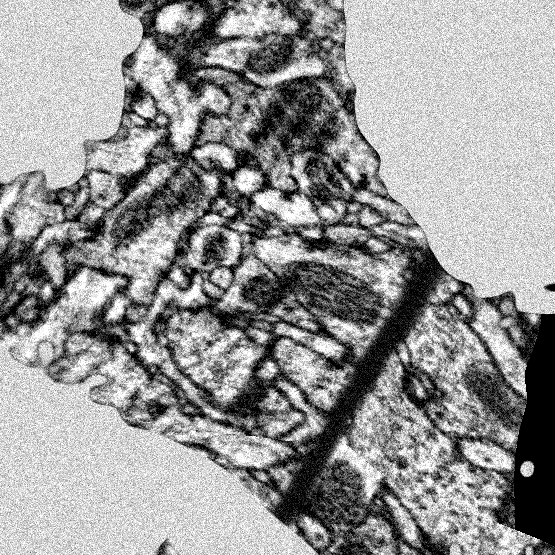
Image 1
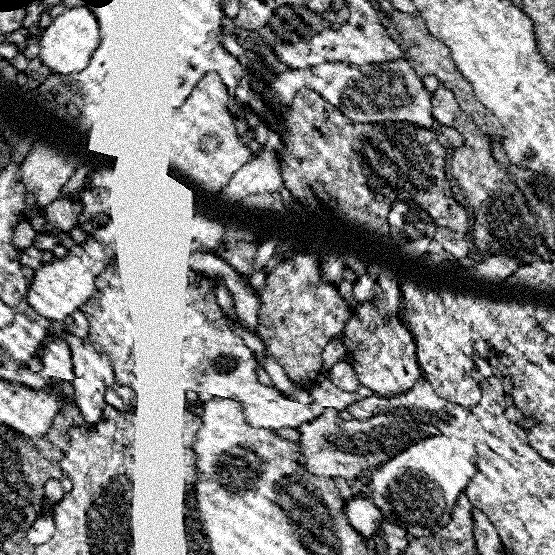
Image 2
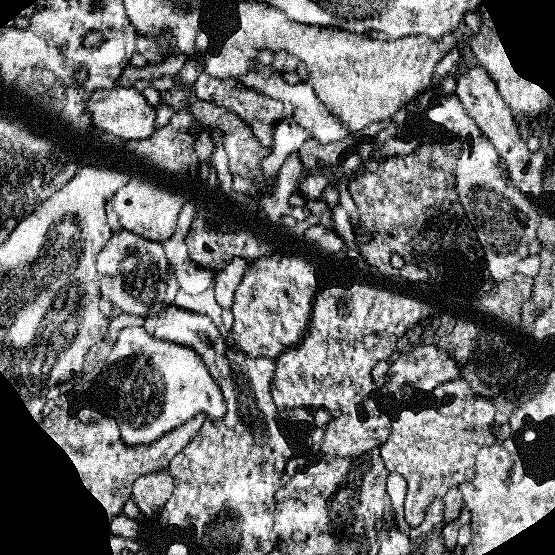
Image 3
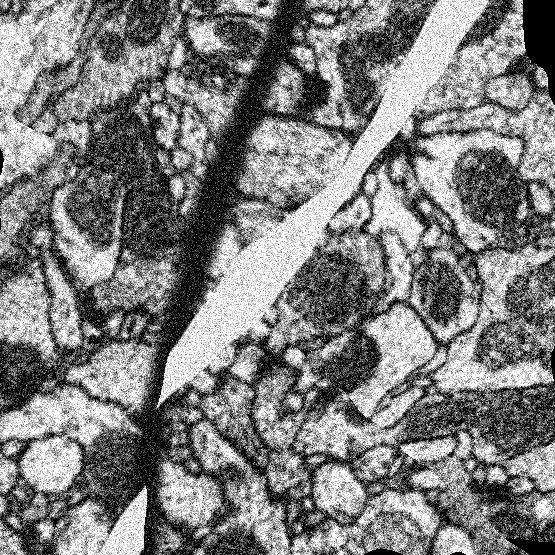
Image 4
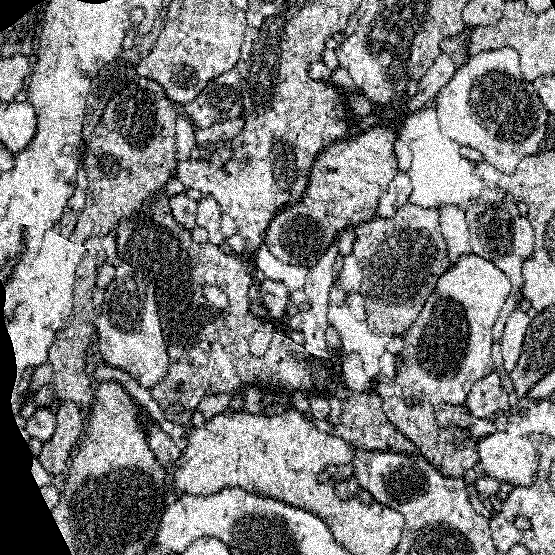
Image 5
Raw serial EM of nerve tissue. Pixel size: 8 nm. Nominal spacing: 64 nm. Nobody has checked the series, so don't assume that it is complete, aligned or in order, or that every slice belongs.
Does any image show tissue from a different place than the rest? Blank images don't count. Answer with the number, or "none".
none

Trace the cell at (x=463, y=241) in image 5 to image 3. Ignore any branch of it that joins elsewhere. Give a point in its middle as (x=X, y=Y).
(x=194, y=280)

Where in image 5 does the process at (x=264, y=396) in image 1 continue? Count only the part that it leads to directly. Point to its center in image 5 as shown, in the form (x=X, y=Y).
(x=398, y=194)

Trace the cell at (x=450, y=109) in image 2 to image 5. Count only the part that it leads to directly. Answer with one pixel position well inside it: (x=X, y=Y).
(x=105, y=274)

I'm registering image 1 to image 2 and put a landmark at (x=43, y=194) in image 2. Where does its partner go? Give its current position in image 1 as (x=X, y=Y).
(x=20, y=256)

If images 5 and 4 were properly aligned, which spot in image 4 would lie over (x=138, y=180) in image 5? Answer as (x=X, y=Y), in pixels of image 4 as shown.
(x=131, y=75)

